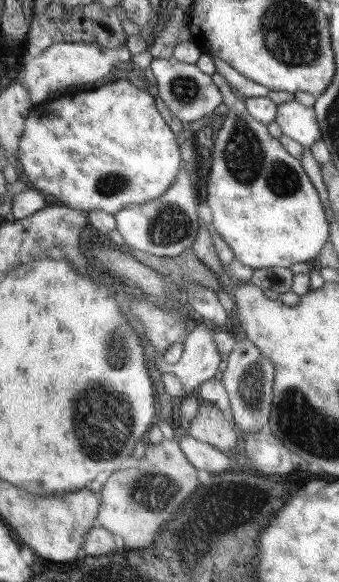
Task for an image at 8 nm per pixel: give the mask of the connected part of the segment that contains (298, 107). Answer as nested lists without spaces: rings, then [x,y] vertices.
[[[296,99],[277,104],[275,121],[284,135],[302,146],[310,148],[321,138],[321,128],[314,109],[306,107]]]

